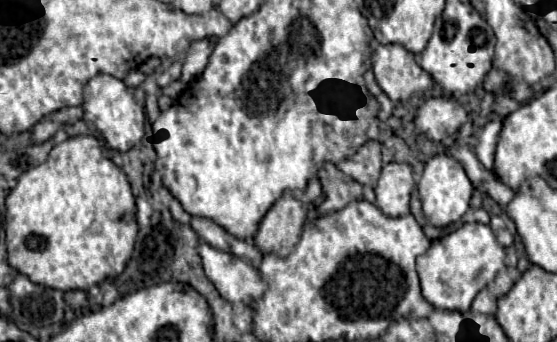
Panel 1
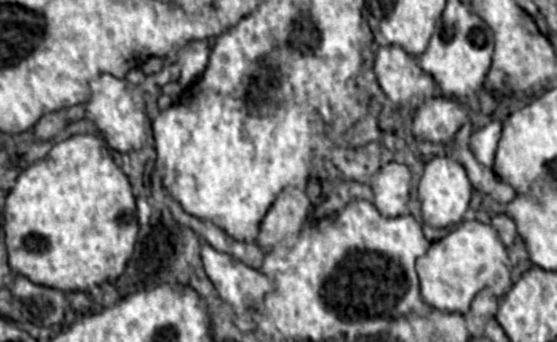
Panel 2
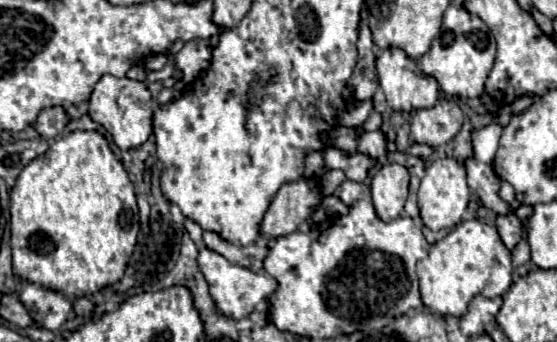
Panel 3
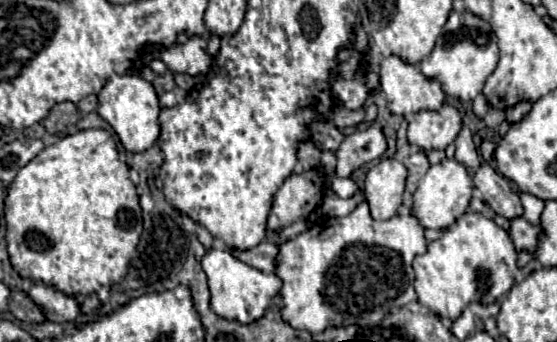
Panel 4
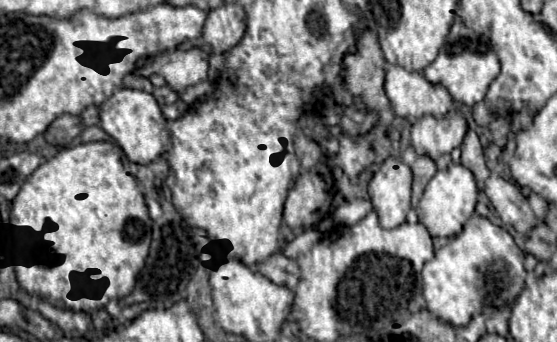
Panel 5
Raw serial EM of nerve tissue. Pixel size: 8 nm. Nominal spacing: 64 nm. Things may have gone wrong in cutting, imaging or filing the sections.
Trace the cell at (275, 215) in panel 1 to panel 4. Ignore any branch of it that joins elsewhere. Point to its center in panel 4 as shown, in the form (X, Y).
(298, 196)

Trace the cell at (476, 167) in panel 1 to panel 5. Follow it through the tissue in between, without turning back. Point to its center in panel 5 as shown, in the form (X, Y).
(514, 210)

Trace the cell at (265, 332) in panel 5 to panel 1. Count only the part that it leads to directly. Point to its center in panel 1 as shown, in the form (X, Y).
(235, 278)

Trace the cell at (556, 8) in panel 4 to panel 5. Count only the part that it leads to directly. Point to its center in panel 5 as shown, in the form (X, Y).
(555, 15)

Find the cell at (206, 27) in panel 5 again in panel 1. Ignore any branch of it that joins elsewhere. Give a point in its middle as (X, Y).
(240, 0)

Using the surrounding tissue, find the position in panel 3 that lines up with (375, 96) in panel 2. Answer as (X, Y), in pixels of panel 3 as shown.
(376, 97)

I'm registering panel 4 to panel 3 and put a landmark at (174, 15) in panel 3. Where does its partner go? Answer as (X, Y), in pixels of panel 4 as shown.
(174, 14)

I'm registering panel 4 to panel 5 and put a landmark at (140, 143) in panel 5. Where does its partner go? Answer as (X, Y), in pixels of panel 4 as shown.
(138, 131)

